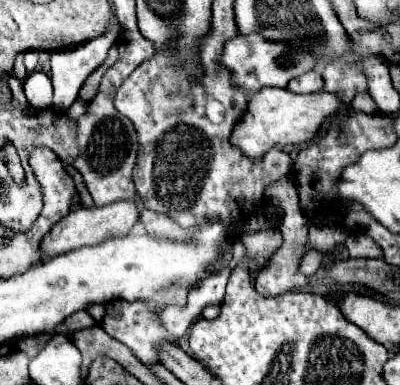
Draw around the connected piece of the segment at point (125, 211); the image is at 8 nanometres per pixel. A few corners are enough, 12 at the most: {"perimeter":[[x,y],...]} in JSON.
{"perimeter":[[136,200],[78,206],[42,240],[46,258],[122,236]]}

